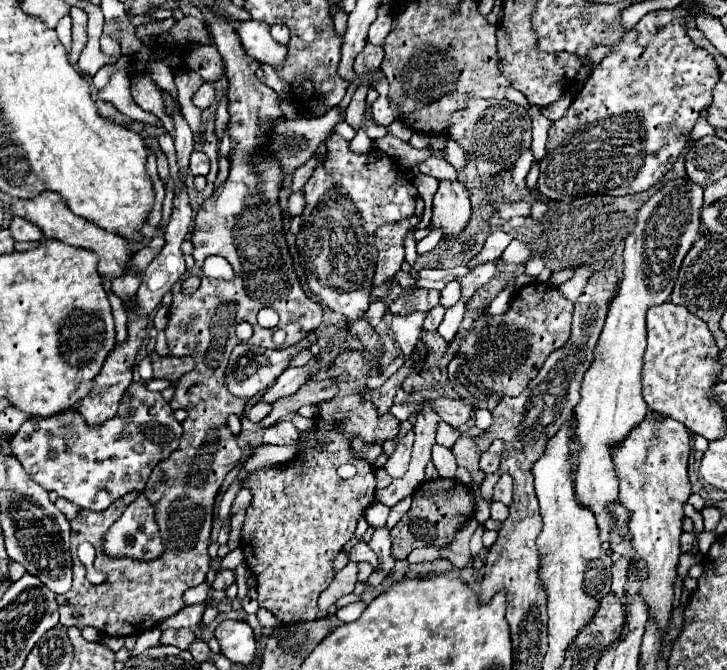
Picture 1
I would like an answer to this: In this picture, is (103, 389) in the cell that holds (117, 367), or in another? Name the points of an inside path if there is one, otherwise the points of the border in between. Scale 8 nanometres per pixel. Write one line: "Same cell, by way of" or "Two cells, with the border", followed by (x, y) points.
Same cell, by way of (104, 381)

